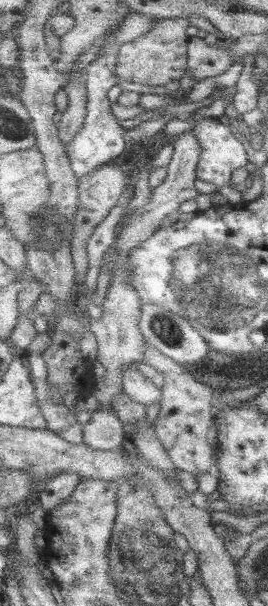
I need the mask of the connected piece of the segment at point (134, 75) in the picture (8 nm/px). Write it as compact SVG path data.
M171 18L159 19L154 26L141 37L120 45L116 74L124 81L141 83L149 86L167 85L169 81L181 79L188 69L187 35L189 19Z

